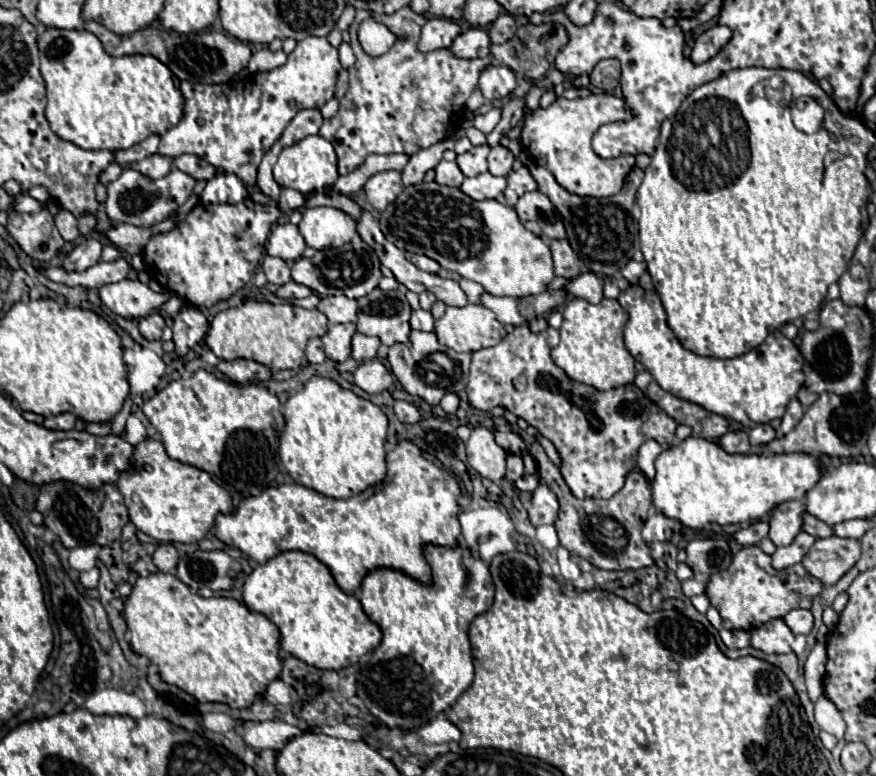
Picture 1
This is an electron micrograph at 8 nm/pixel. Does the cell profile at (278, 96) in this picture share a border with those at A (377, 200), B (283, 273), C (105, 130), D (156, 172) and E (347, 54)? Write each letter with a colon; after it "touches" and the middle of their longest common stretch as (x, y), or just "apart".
A: apart
B: apart
C: touches (183, 110)
D: touches (165, 154)
E: touches (338, 58)

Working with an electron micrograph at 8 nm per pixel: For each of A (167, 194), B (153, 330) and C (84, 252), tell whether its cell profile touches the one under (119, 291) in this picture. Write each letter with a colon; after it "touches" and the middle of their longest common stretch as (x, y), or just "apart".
A: apart
B: touches (148, 314)
C: apart

